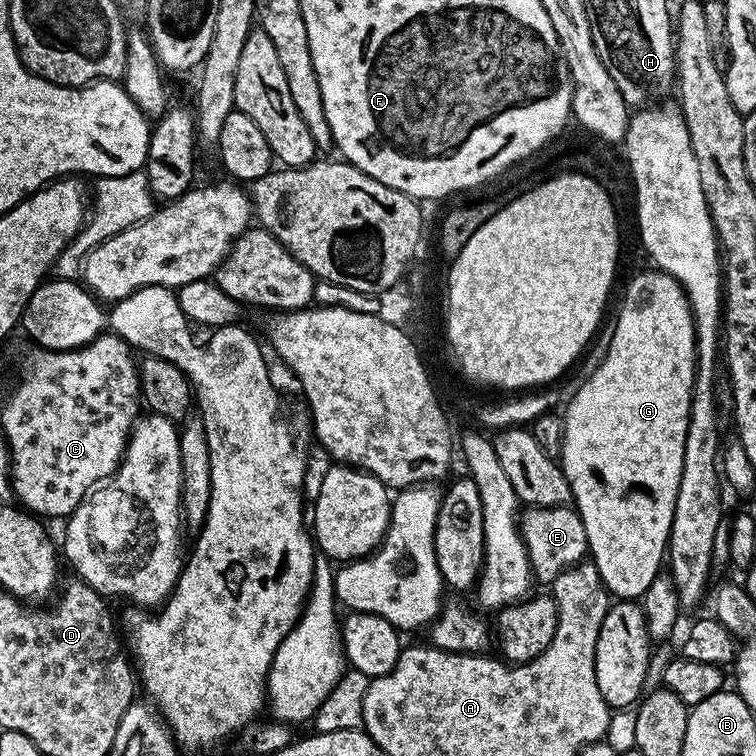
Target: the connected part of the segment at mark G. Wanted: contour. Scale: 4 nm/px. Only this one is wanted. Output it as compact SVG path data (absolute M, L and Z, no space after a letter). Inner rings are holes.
M651 270L652 272L644 272L641 276L636 276L628 284L628 289L624 292L624 301L620 304L620 313L616 316L616 325L612 328L612 337L608 340L608 349L604 352L604 361L593 370L588 376L588 381L577 390L572 396L572 401L568 404L568 409L563 409L562 415L564 418L564 445L558 457L560 468L566 474L566 482L570 482L570 490L572 491L572 500L577 512L580 513L582 522L586 526L586 538L588 539L588 550L590 553L591 563L595 564L598 574L602 574L602 582L607 586L609 593L613 597L620 600L635 601L637 598L643 597L644 591L650 586L650 582L654 582L656 576L661 575L662 565L666 560L668 551L668 535L672 529L674 522L674 502L678 498L678 486L682 478L682 462L684 461L684 443L686 442L686 430L688 429L688 419L690 418L690 406L692 405L692 387L694 386L694 378L696 377L696 327L694 326L694 318L690 310L690 302L688 295L684 292L683 285L679 284L674 277L666 272L659 270Z

